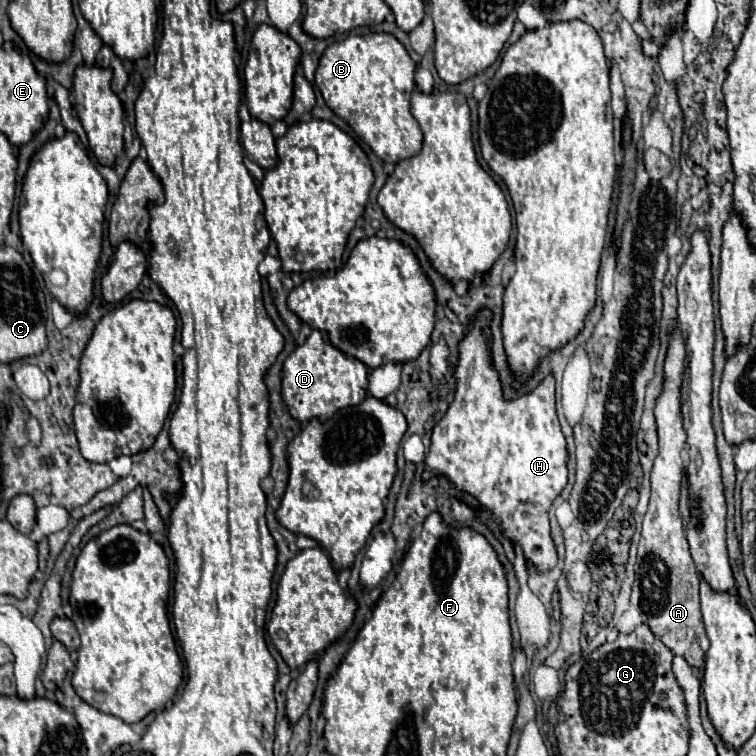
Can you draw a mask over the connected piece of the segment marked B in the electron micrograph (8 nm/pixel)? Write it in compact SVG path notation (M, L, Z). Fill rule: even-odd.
M373 32L373 34L365 34L365 36L347 36L341 42L329 44L317 66L315 84L321 90L325 104L337 116L341 116L353 128L353 132L365 144L369 144L371 150L383 162L397 164L399 160L415 156L421 150L421 142L423 142L423 132L421 132L417 120L409 112L409 100L411 100L411 92L415 88L413 76L415 76L415 62L407 54L405 46L387 32Z

